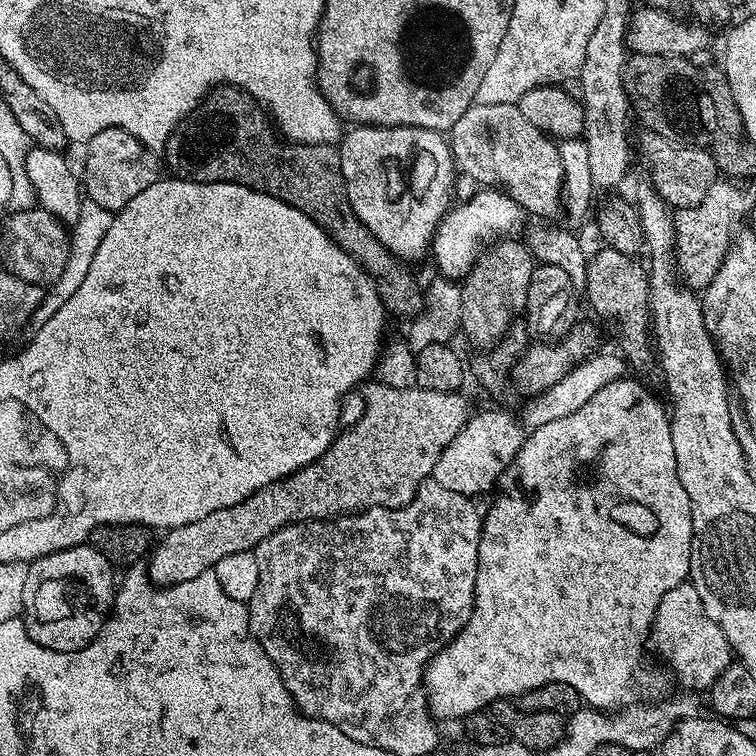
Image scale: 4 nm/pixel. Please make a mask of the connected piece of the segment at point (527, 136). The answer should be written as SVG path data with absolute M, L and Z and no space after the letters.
M475 103L462 114L464 126L472 128L472 146L488 154L488 186L503 190L517 209L533 212L536 218L556 218L566 192L562 158L557 141L533 126L516 104L486 106Z

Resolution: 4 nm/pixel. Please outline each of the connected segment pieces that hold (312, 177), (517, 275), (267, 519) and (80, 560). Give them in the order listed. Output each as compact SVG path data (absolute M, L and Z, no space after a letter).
M213 87L183 120L177 122L174 130L168 135L168 141L164 143L162 156L167 167L168 164L172 167L171 175L181 180L193 180L199 184L241 184L255 192L270 194L294 206L294 210L302 210L302 214L311 218L351 260L355 260L372 277L380 302L391 315L393 312L396 316L413 318L425 311L424 296L420 293L415 278L404 269L407 267L396 259L393 252L386 250L386 246L382 246L382 242L378 242L378 238L374 238L370 230L366 230L362 221L356 219L342 178L339 147L335 143L297 144L295 140L289 140L278 134L266 112L264 117L263 111L265 112L265 109L242 88Z
M500 238L493 248L485 247L483 251L477 255L472 268L468 272L468 277L462 280L460 297L462 304L458 307L459 327L465 332L470 339L476 343L476 346L492 346L492 343L503 334L508 328L508 323L524 312L524 307L528 301L528 287L530 286L530 278L532 277L532 269L534 267L534 257L527 243L516 240L504 240L508 238Z
M379 382L365 383L362 391L365 398L362 418L352 427L345 427L317 460L290 473L286 479L250 494L250 498L234 506L214 510L214 514L206 514L206 518L198 518L198 522L167 529L163 533L164 541L157 548L155 545L151 553L151 575L165 585L177 584L189 578L198 578L204 572L212 572L224 555L255 550L258 542L270 538L270 534L282 530L287 524L334 520L364 512L368 508L401 508L411 502L425 480L433 475L440 455L468 425L468 400L460 392L439 392L419 386L395 388Z
M83 543L33 560L27 567L22 619L30 638L34 638L38 646L46 646L55 652L77 652L95 640L114 607L118 587L117 581L112 581L114 565L99 550Z

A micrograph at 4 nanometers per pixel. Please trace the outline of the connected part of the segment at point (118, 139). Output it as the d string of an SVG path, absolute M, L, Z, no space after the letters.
M107 128L94 134L94 138L86 142L85 148L88 149L84 152L83 191L87 199L93 200L113 214L119 212L130 202L134 202L134 198L138 198L138 194L142 194L146 186L161 179L161 157L124 128Z

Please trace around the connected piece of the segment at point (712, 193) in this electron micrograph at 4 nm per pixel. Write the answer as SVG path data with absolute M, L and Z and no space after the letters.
M718 178L710 190L706 190L706 198L689 208L675 209L672 216L672 230L676 235L674 268L683 287L697 294L703 293L704 288L710 286L714 274L718 274L728 245L734 239L732 227L748 208L748 196L740 188L743 187L737 186L731 179Z

